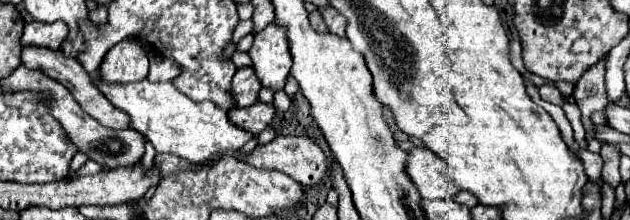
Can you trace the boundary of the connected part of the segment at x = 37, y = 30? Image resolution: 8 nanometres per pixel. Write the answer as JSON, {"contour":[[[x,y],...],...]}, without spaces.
{"contour":[[[29,22],[25,24],[21,44],[23,46],[39,46],[39,48],[49,48],[57,50],[61,42],[65,40],[67,34],[65,22],[53,22],[53,24],[43,24],[43,22]]]}

